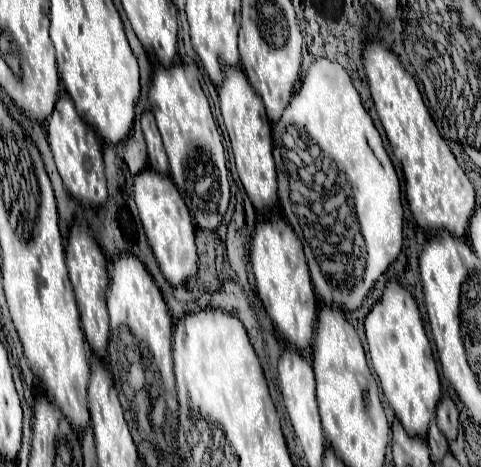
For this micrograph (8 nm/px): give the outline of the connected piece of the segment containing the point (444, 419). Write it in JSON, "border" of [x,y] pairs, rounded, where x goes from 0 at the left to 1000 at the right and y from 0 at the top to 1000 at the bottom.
{"border":[[[923,852],[923,857],[911,865],[906,908],[911,908],[915,925],[919,925],[936,946],[948,942],[956,904],[952,904],[952,878],[948,878],[948,869],[944,869],[944,861],[940,861],[936,852]]]}

